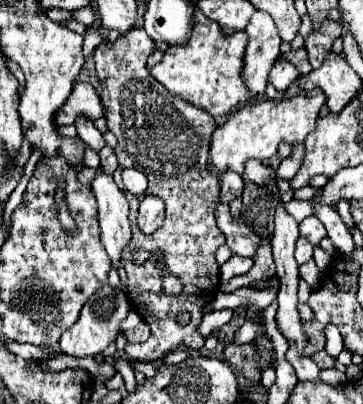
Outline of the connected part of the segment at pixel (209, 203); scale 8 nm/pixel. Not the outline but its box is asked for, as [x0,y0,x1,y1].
[93,28,225,362]

